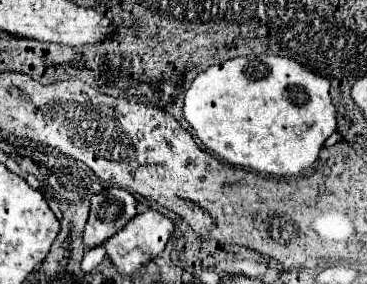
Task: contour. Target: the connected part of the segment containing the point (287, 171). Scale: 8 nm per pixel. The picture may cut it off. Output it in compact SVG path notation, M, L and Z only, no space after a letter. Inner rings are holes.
M243 56L203 70L185 92L183 118L205 148L227 164L265 176L295 176L313 166L325 140L335 132L335 106L329 98L329 80L283 56Z

